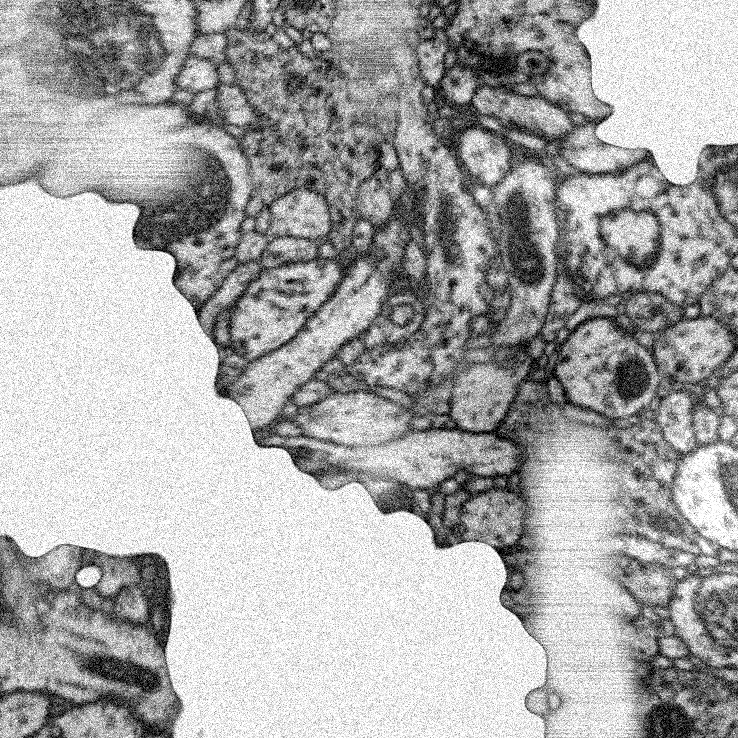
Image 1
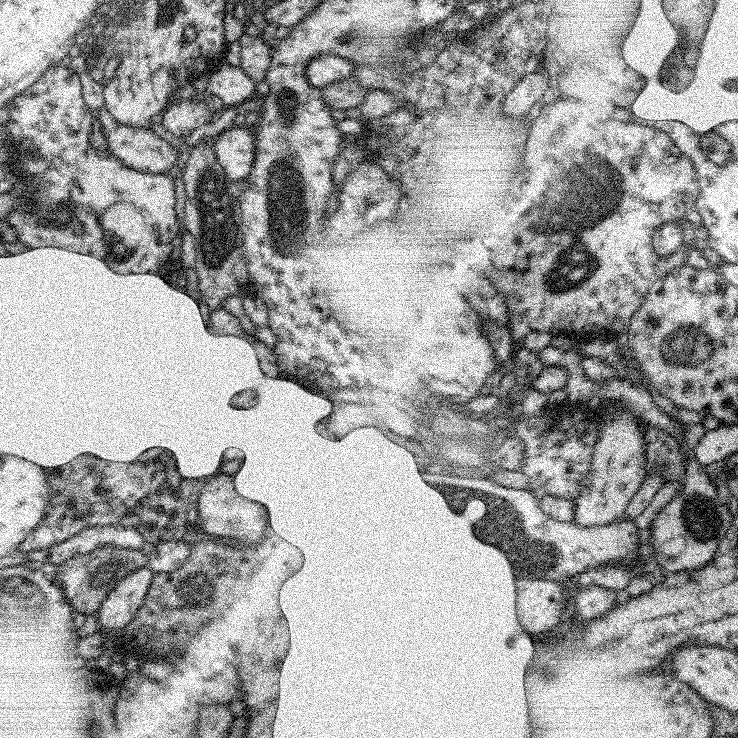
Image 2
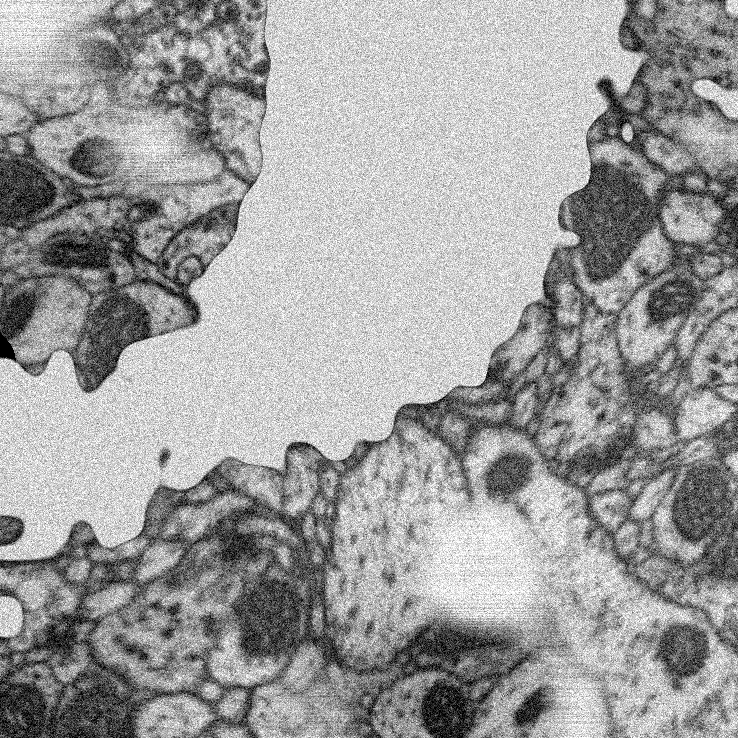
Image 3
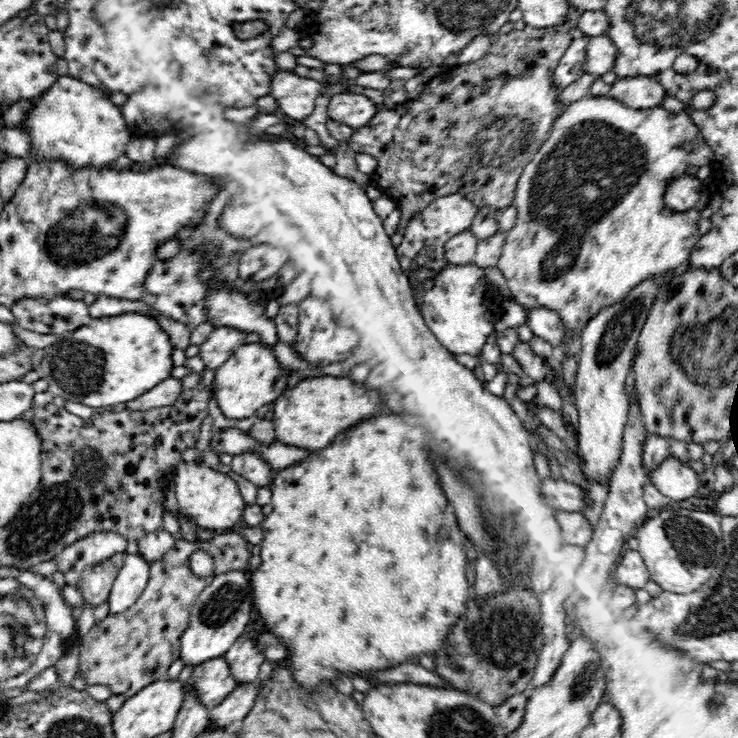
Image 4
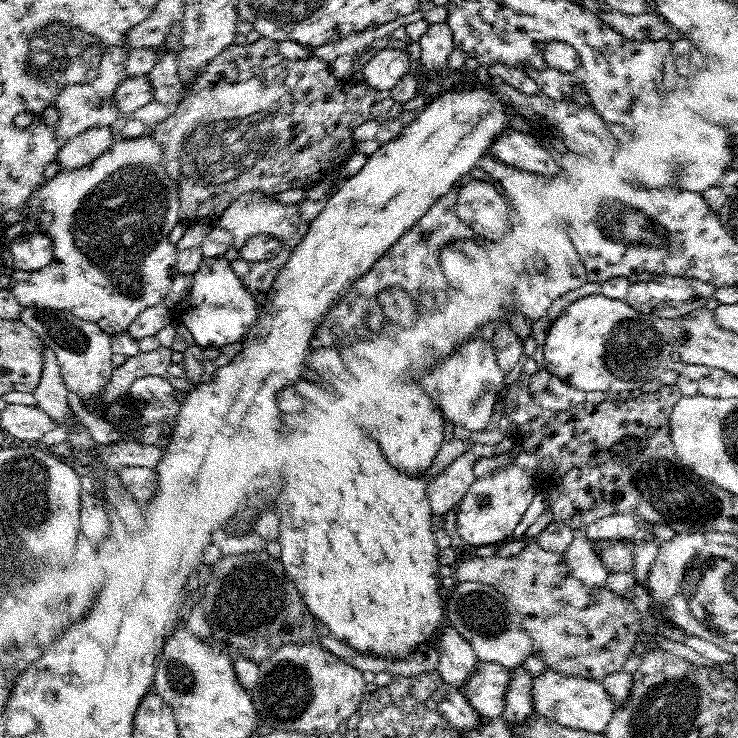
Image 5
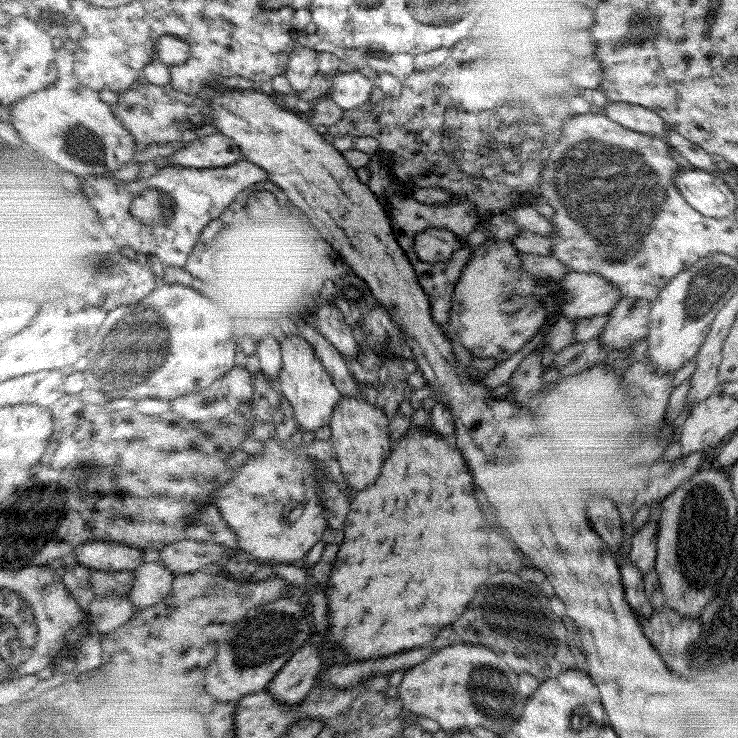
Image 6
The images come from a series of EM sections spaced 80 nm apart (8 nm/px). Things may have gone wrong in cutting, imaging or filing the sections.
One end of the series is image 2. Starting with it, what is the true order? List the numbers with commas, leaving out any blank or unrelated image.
2, 1, 4, 5, 6, 3

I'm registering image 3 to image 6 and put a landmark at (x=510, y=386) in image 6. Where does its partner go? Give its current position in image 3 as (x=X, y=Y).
(x=513, y=401)

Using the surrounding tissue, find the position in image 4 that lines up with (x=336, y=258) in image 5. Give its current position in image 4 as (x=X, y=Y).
(x=367, y=277)

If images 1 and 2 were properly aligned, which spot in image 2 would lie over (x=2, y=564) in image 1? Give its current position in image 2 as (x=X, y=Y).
(x=728, y=557)

